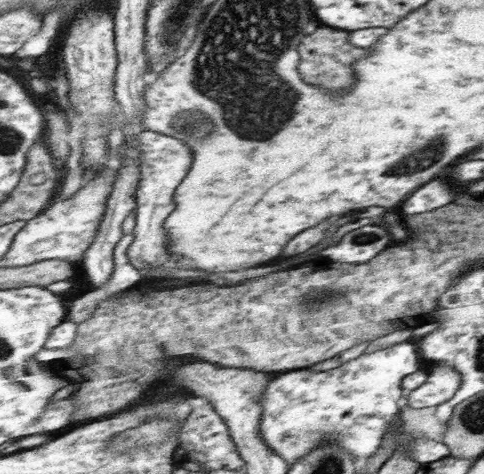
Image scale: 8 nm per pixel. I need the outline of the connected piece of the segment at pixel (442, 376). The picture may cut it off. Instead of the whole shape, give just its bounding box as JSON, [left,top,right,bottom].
[408,364,461,409]

